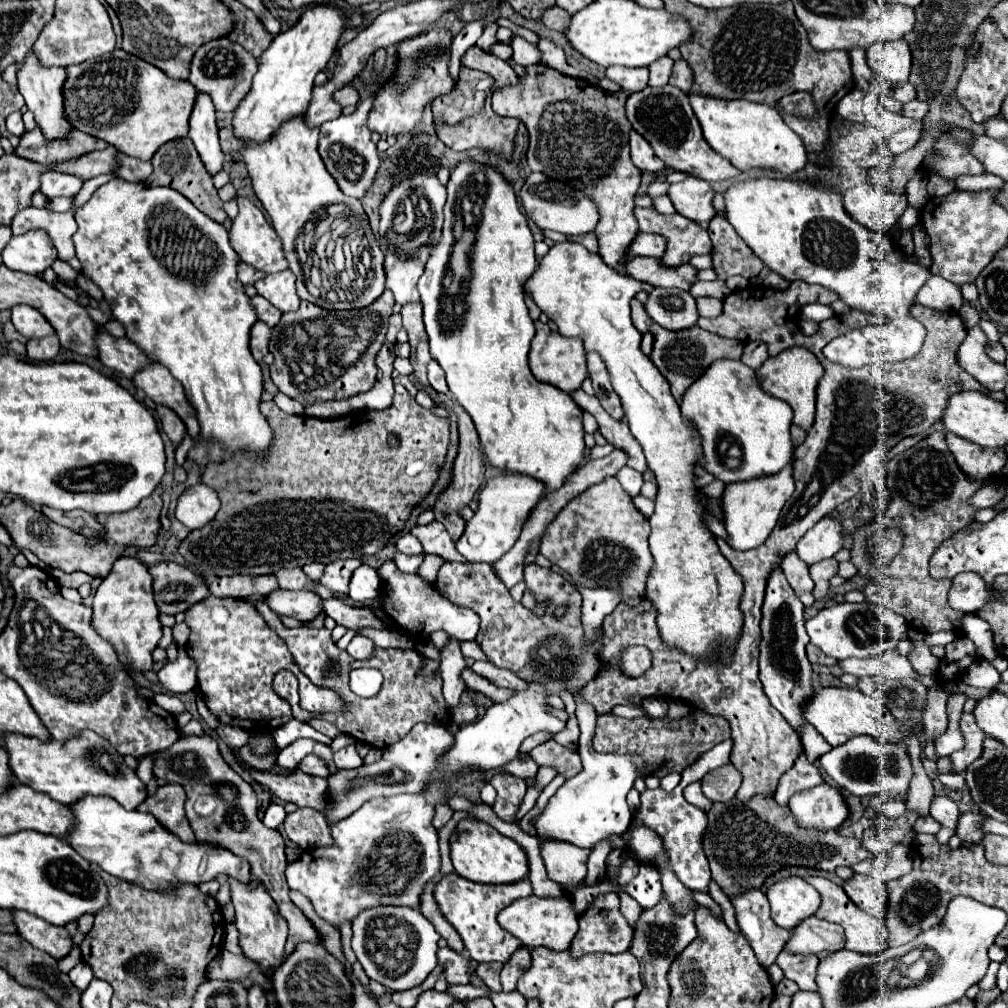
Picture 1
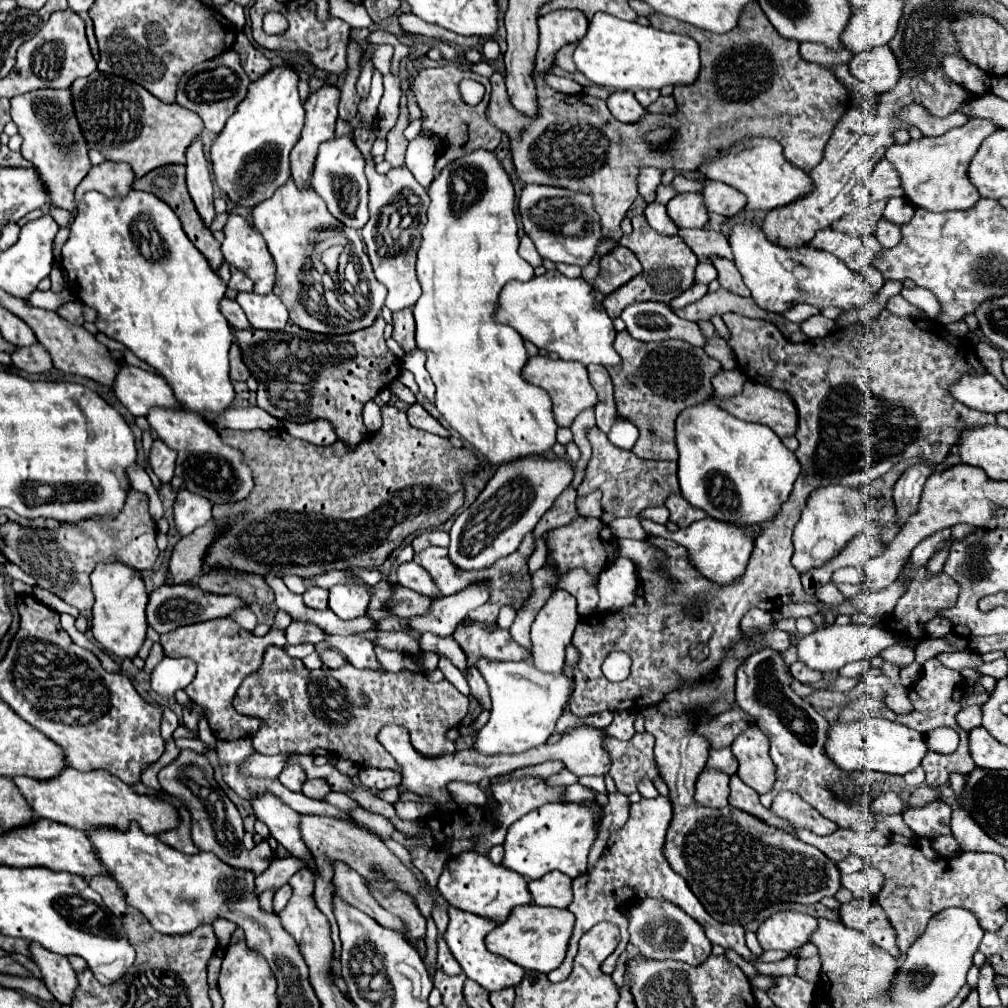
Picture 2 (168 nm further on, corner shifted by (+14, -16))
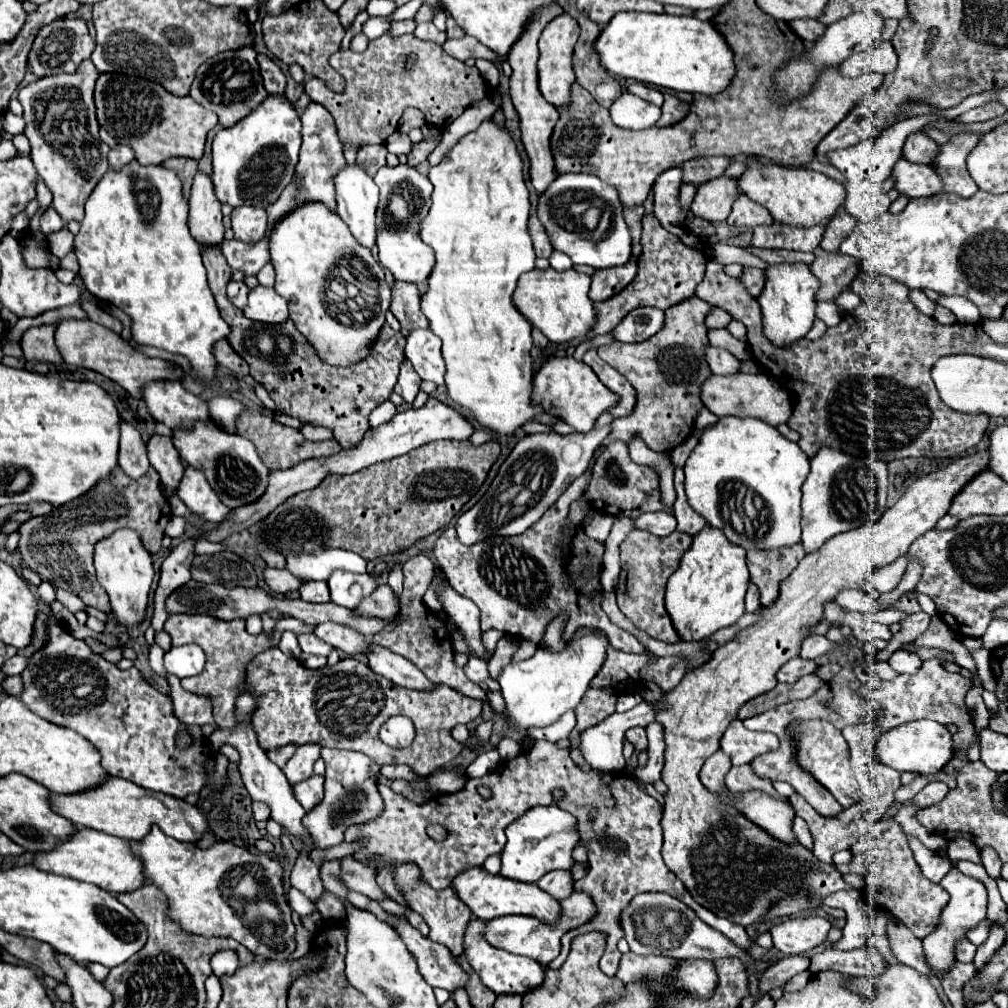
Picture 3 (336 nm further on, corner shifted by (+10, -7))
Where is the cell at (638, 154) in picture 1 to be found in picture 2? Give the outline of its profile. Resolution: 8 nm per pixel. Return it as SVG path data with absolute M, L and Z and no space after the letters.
M641 168L641 172L637 174L637 186L639 186L639 194L645 198L645 202L655 200L655 190L657 190L659 182L661 182L661 170Z

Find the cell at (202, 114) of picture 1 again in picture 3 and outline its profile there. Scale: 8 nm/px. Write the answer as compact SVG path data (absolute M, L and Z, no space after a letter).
M197 173L191 197L189 197L189 229L191 235L197 239L199 247L219 247L223 243L223 215L221 215L221 203L215 199L213 183L209 175Z

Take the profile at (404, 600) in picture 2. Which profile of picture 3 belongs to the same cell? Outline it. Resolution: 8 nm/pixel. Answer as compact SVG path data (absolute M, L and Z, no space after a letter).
M381 585L373 591L373 595L369 595L369 599L363 599L361 607L355 607L353 613L375 619L391 619L399 613L399 599L393 595L389 585Z

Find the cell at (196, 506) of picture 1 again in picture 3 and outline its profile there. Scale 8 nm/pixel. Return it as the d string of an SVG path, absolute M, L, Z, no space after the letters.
M195 467L185 469L177 495L193 513L209 519L211 523L223 523L231 515L231 509L219 501L215 491L209 487L205 475Z

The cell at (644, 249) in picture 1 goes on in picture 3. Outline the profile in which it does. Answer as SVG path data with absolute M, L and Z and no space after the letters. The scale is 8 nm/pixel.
M631 257L631 261L623 267L611 267L611 269L599 269L593 275L591 281L591 291L589 291L589 299L593 299L595 303L605 301L613 295L617 295L619 291L623 291L635 277L637 273L637 259Z

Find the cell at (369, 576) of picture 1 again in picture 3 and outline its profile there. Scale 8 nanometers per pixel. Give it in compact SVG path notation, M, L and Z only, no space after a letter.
M333 571L327 581L331 589L331 601L349 609L355 609L361 599L369 597L377 589L377 577L363 573L349 573L349 571Z

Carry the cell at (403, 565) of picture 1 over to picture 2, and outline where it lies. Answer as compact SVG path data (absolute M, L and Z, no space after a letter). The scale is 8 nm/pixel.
M349 568L349 572L353 572L355 576L359 576L361 580L365 580L367 584L377 584L379 580L385 578L383 572L379 570L367 570L367 568Z

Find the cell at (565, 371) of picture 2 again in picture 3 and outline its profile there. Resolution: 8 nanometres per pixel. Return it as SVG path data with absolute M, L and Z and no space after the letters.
M551 357L547 359L533 379L533 405L541 405L541 409L549 415L559 417L575 431L593 429L597 417L619 403L617 395L609 391L589 365L583 361L575 361L573 357Z

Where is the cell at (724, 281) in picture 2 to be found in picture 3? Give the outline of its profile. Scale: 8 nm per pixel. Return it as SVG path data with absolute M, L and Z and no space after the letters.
M745 267L745 273L739 277L747 291L753 295L753 297L759 297L763 287L765 287L765 271L763 269L751 269L751 267Z

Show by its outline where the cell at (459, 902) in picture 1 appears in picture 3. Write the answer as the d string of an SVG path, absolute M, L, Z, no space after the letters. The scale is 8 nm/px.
M473 917L469 921L467 935L465 935L465 957L469 959L471 967L479 973L481 981L493 993L497 993L497 995L525 995L525 993L541 987L541 983L545 979L545 969L541 963L537 963L529 957L501 951L497 947L489 947L489 943L483 939L483 931L485 931L485 923Z

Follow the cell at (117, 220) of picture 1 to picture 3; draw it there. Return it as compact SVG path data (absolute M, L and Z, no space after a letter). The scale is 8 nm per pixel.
M133 161L127 163L127 167L109 169L85 203L85 219L79 235L75 237L75 253L81 265L79 273L85 279L87 289L95 297L131 315L133 341L183 355L205 381L213 381L217 361L211 347L215 341L227 337L231 329L219 315L215 297L207 285L199 245L187 229L187 215L189 201L183 197L181 179L177 179L177 175L167 167L141 165Z

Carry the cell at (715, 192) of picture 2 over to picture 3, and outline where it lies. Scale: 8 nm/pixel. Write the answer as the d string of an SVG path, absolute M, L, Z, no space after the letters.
M739 195L739 199L735 201L735 205L731 209L731 215L727 217L727 223L753 229L757 225L773 223L773 217L769 215L769 211L765 211L765 207L759 207L747 195Z

